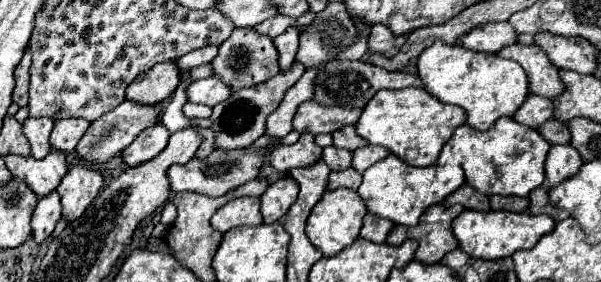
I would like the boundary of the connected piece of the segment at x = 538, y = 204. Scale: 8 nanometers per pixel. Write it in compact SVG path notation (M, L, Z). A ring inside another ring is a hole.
M539 186L529 194L529 214L547 214L555 222L561 222L561 220L569 218L567 210L559 210L553 204L549 204L549 194L547 192L549 192L547 186Z

